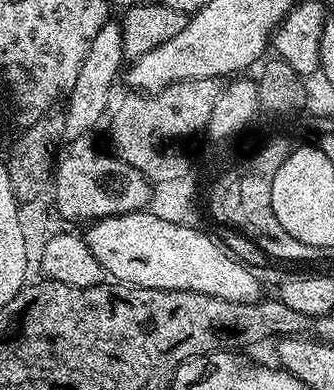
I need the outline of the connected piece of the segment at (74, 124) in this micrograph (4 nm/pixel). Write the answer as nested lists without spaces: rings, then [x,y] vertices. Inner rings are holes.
[[[109,21],[101,25],[100,32],[89,45],[89,53],[85,53],[85,61],[81,63],[81,73],[77,73],[77,82],[65,97],[67,111],[62,112],[63,133],[62,138],[70,141],[82,139],[108,114],[111,103],[111,90],[115,87],[115,78],[120,78],[125,67],[123,54],[123,28],[118,22]],[[107,106],[108,111],[107,111]],[[107,111],[107,112],[106,112]]]

